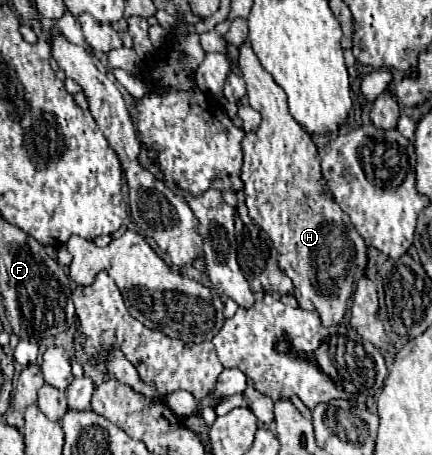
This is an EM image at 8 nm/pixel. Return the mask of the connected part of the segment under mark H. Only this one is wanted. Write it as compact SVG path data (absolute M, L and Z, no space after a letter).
M243 43L239 49L239 67L243 73L243 79L247 83L247 95L249 105L261 113L263 121L261 127L245 135L243 139L243 191L247 197L247 209L249 217L255 225L259 225L269 239L273 241L273 247L277 251L279 269L293 281L295 285L295 297L299 301L299 307L305 311L313 311L319 315L323 325L351 325L351 301L355 293L355 285L359 277L365 275L367 265L367 245L363 237L357 233L357 229L351 225L351 219L347 213L341 211L341 207L335 203L327 189L327 181L323 181L321 175L321 159L319 151L313 143L313 139L301 129L301 125L291 117L287 107L287 95L283 89L273 81L273 77L259 65L259 59L255 57L251 43Z

